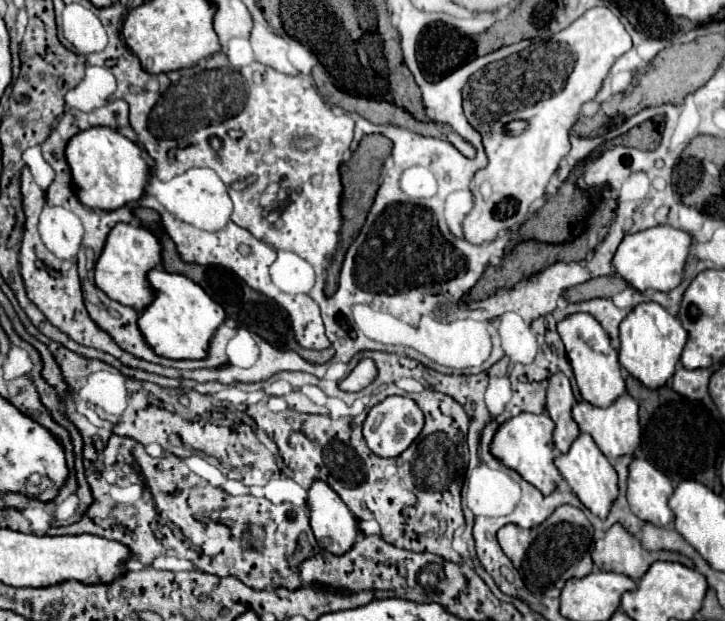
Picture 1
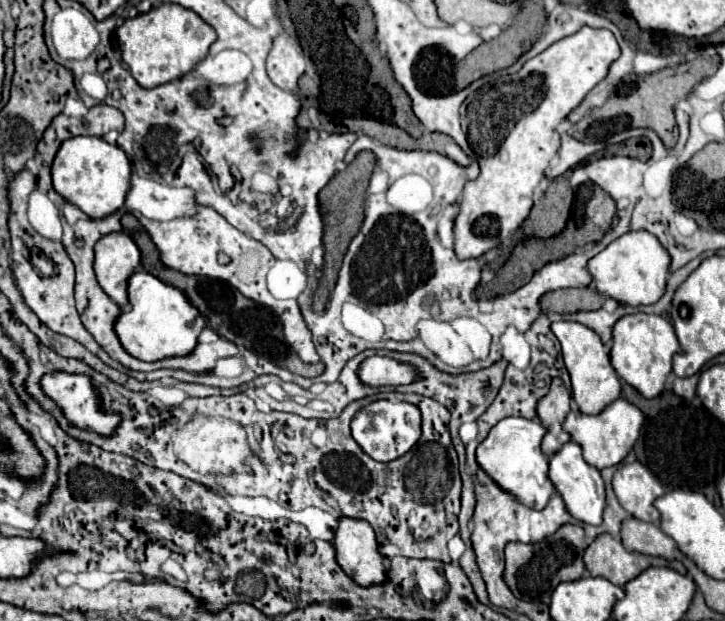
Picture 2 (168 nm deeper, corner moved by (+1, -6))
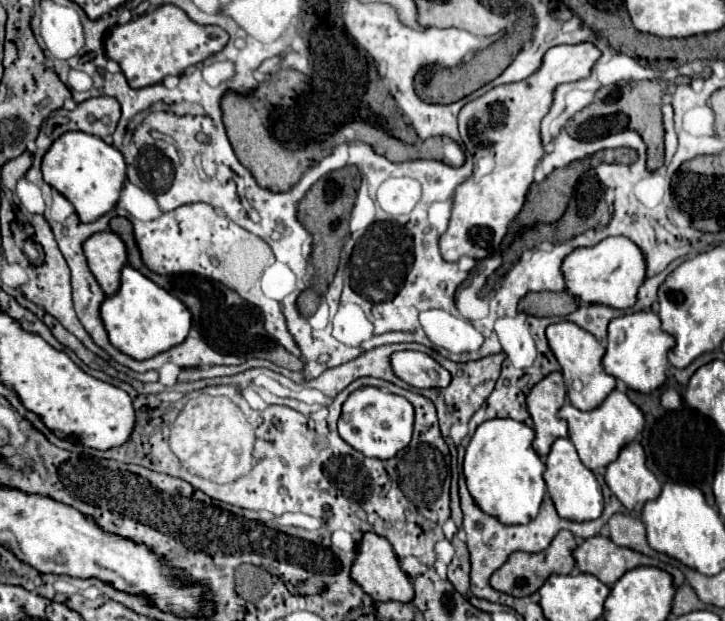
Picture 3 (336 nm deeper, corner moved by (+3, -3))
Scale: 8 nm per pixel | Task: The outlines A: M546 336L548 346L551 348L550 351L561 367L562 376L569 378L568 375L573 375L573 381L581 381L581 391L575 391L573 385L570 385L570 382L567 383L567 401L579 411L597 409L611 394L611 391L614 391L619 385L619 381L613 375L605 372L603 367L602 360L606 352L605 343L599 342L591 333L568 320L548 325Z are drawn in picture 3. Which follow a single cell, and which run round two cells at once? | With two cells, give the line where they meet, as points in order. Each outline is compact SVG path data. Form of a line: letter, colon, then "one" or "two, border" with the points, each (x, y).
A: one

